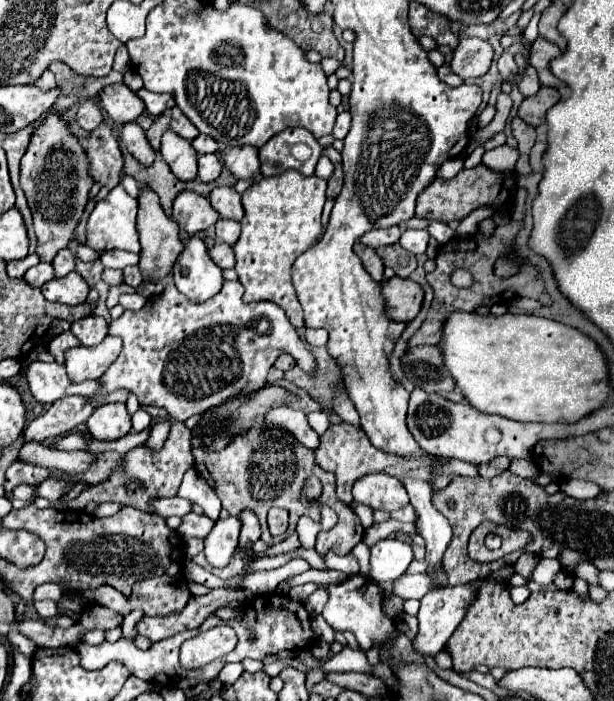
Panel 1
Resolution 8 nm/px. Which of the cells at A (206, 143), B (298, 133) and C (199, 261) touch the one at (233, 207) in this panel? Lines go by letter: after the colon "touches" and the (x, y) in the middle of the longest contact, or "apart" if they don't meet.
A: apart
B: apart
C: apart

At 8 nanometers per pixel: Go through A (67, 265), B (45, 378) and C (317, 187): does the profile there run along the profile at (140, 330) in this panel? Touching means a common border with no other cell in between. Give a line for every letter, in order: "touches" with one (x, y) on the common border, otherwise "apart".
A: apart
B: touches (99, 388)
C: touches (268, 300)

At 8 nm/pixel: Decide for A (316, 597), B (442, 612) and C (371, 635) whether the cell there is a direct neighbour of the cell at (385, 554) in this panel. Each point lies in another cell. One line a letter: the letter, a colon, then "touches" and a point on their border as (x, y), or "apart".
A: apart
B: apart
C: touches (373, 579)

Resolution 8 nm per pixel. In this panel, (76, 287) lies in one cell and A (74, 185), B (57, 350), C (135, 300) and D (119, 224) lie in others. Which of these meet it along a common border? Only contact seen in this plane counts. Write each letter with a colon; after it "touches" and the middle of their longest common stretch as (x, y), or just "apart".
A: apart
B: apart
C: apart
D: apart

